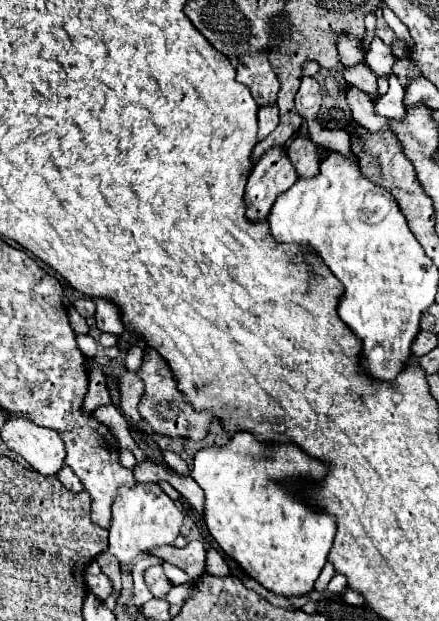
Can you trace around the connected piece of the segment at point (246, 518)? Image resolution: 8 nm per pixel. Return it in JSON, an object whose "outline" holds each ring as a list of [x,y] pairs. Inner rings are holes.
{"outline":[[[241,430],[237,434],[233,434],[225,446],[213,446],[213,448],[201,448],[197,454],[195,454],[195,464],[193,464],[193,472],[191,476],[195,478],[195,482],[203,488],[205,492],[205,522],[207,522],[207,528],[211,532],[211,536],[217,540],[217,544],[221,546],[221,550],[235,558],[241,568],[251,576],[255,578],[259,584],[263,584],[265,588],[273,590],[275,594],[283,594],[283,596],[301,596],[301,594],[307,594],[309,590],[313,590],[313,582],[317,580],[317,576],[321,574],[325,562],[327,562],[327,554],[331,550],[331,544],[333,544],[333,538],[335,538],[335,516],[327,514],[327,512],[321,512],[317,506],[309,504],[307,498],[301,494],[299,490],[299,484],[317,484],[323,480],[323,476],[327,476],[329,472],[329,464],[319,460],[319,458],[313,458],[309,454],[305,454],[297,444],[279,444],[279,442],[261,442],[255,434],[247,432],[247,430]]]}

